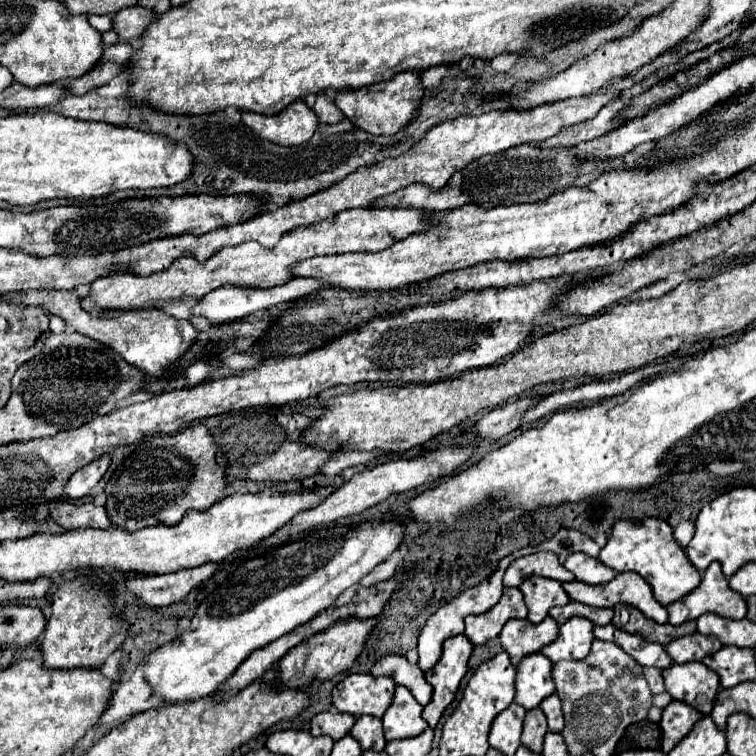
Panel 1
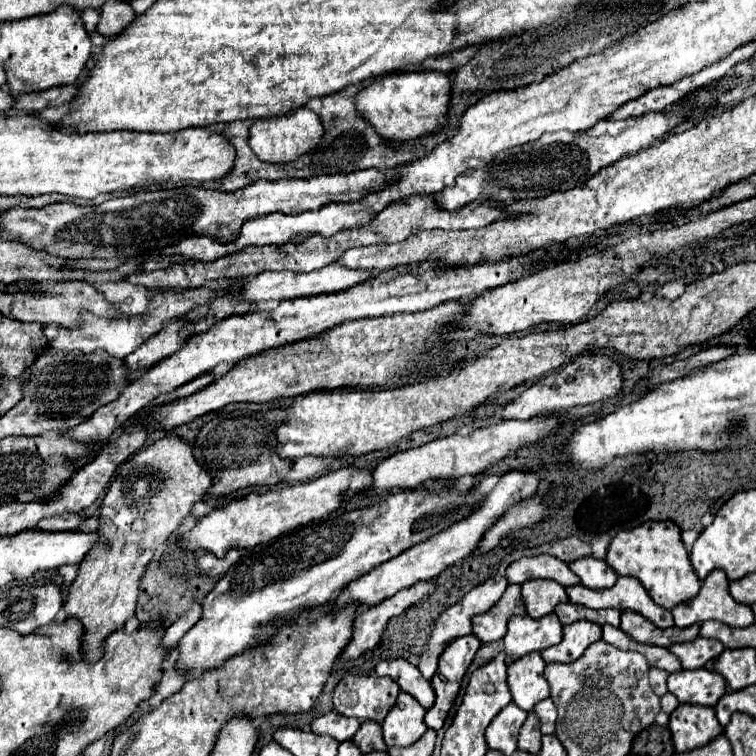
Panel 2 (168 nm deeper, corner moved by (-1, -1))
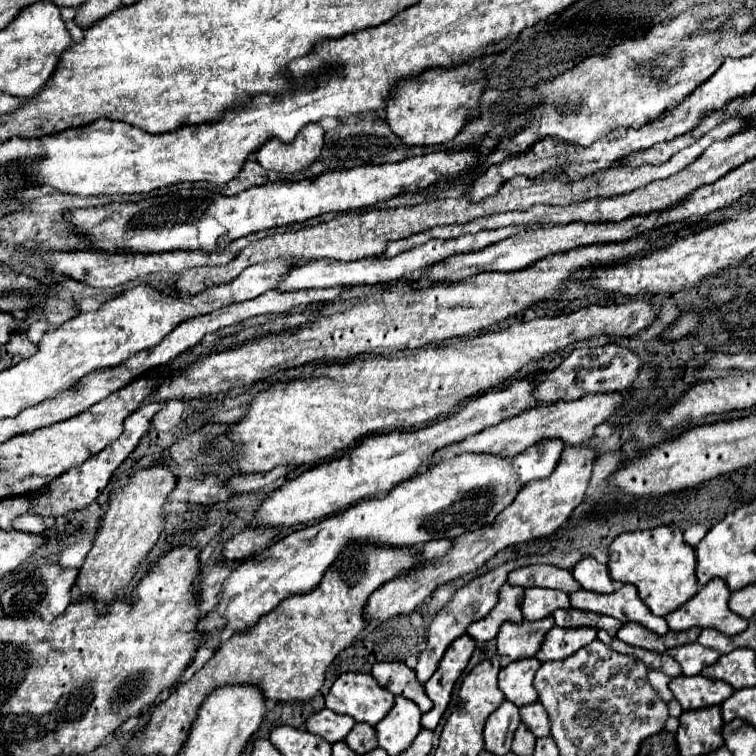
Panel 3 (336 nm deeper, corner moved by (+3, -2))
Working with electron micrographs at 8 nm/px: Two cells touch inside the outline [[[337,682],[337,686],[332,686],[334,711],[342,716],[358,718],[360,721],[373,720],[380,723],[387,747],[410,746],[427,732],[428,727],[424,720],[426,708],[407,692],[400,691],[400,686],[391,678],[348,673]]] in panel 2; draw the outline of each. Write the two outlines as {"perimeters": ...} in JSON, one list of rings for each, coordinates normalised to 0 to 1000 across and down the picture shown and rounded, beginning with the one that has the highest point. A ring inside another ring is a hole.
{"perimeters":[[[[460,890],[446,902],[448,902],[446,907],[442,905],[439,907],[442,940],[452,944],[452,947],[474,950],[476,954],[493,952],[495,955],[505,956],[517,937],[522,935],[529,917],[529,907],[513,896],[466,893]]],[[[529,914],[522,935],[517,937],[513,947],[503,956],[509,985],[534,988],[552,981],[566,966],[562,944],[563,937],[546,921]]]]}

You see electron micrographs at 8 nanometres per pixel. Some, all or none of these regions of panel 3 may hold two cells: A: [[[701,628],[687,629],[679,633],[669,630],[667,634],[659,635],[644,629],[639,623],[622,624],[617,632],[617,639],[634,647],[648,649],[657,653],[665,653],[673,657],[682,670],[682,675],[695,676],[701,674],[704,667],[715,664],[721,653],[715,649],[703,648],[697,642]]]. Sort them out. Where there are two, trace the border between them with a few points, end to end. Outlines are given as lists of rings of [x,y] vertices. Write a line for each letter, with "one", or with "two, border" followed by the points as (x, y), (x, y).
A: two, border (696, 642), (691, 641), (676, 645), (665, 651)

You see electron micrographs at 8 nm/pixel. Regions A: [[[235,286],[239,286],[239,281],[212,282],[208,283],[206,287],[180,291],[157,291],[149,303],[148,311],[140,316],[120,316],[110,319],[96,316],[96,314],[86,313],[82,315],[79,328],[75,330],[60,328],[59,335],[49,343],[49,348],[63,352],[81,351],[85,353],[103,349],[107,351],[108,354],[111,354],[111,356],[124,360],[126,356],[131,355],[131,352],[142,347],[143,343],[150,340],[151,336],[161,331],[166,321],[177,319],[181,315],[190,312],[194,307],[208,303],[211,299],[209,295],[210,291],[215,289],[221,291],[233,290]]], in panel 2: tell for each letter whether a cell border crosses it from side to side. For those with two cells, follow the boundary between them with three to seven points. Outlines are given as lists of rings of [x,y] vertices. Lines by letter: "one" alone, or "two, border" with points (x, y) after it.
A: one

